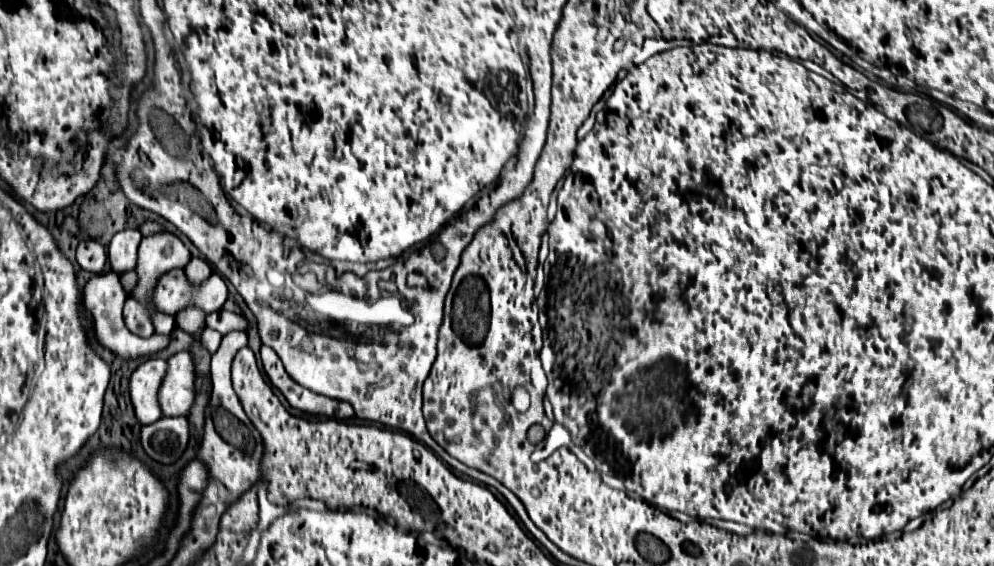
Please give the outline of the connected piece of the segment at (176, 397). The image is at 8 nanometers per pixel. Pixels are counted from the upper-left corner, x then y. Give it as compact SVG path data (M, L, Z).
M178 352L168 360L166 378L158 390L158 404L164 416L186 416L194 400L194 364L188 352Z

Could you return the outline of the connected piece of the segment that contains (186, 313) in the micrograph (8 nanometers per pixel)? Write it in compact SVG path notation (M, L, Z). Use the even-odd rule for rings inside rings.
M186 306L176 314L176 326L188 334L196 334L206 324L206 312L198 306Z

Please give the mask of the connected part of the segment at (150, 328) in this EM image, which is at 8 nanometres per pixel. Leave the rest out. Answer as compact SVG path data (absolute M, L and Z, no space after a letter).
M128 298L124 304L124 322L132 334L143 338L148 338L154 334L154 326L150 317L147 317L145 308L132 298Z

